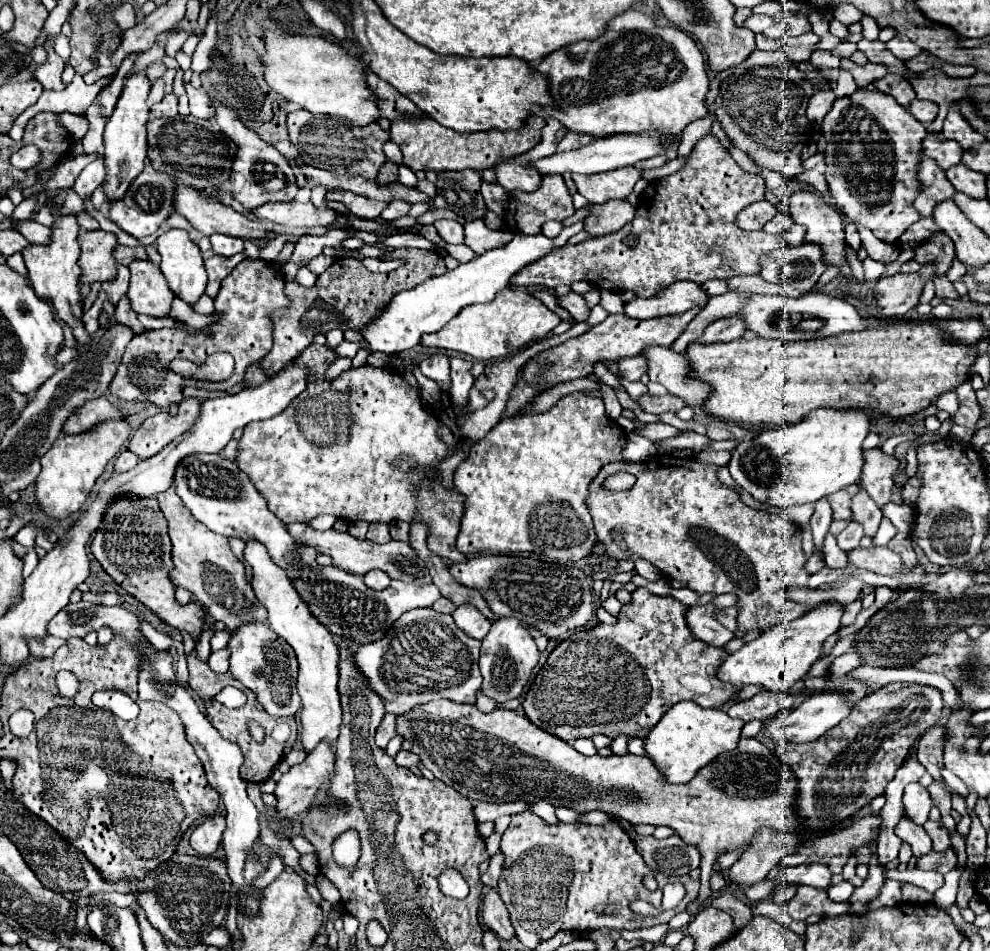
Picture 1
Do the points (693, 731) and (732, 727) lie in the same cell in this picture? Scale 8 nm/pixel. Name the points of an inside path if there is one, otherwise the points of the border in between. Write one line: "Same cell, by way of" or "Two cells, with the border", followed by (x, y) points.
Same cell, by way of (713, 722)

